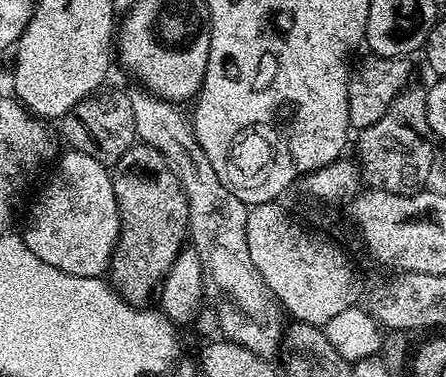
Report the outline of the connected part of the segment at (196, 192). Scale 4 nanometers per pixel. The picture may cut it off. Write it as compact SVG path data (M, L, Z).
M142 89L137 90L129 94L136 137L165 157L166 164L186 194L190 218L188 239L193 251L200 257L202 293L218 318L219 329L226 334L223 336L229 342L238 343L252 353L263 357L277 356L284 334L284 311L248 253L247 204L242 203L240 197L236 197L236 193L229 191L220 181L216 169L209 164L204 149L196 141L189 120L185 120L179 112L181 110L166 99Z

